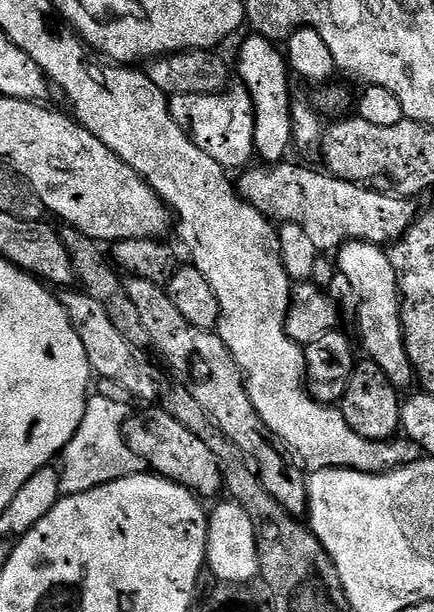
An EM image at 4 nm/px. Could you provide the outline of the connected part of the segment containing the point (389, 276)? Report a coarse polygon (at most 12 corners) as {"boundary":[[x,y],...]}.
{"boundary":[[350,240],[337,271],[359,300],[366,359],[412,383],[397,274],[380,245]]}

